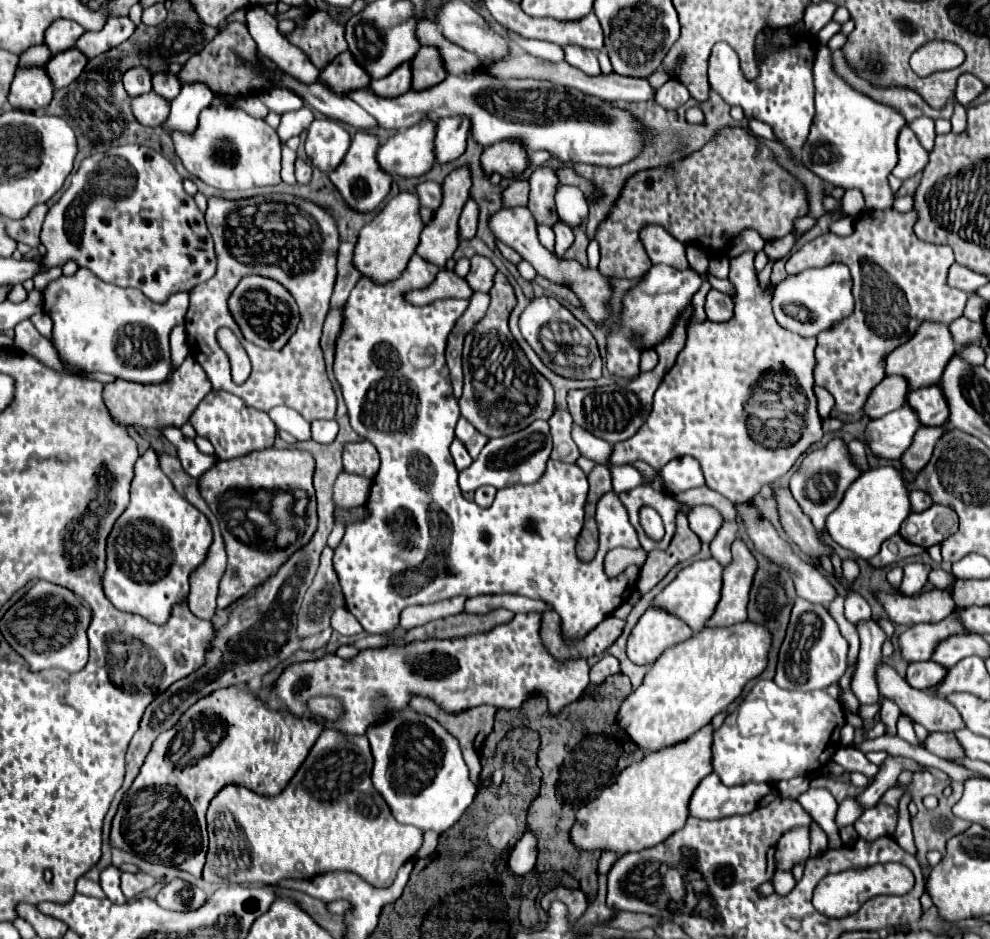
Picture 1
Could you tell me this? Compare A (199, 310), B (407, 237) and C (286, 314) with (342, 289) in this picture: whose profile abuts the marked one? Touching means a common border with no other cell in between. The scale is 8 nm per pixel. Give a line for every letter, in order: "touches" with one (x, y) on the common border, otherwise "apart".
A: touches (336, 275)
B: touches (353, 262)
C: apart

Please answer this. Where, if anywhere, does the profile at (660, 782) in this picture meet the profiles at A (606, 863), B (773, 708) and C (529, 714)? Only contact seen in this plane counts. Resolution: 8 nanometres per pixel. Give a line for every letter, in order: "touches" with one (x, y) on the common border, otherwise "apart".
A: touches (611, 850)
B: touches (711, 750)
C: touches (594, 797)

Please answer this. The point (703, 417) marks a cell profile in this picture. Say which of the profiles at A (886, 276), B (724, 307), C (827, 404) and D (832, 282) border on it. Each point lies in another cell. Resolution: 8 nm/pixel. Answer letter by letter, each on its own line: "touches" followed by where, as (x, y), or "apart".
A: touches (815, 362)
B: touches (726, 319)
C: touches (816, 403)
D: touches (781, 324)

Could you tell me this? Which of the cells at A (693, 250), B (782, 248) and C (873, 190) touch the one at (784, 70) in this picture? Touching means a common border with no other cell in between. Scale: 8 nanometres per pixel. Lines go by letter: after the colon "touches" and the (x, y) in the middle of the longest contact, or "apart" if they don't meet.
A: apart
B: apart
C: touches (814, 100)

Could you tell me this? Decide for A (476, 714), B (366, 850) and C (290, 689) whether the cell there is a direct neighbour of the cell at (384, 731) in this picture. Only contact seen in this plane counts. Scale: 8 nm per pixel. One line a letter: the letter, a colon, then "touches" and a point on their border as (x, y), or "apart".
A: touches (453, 735)
B: touches (382, 795)
C: touches (384, 717)

